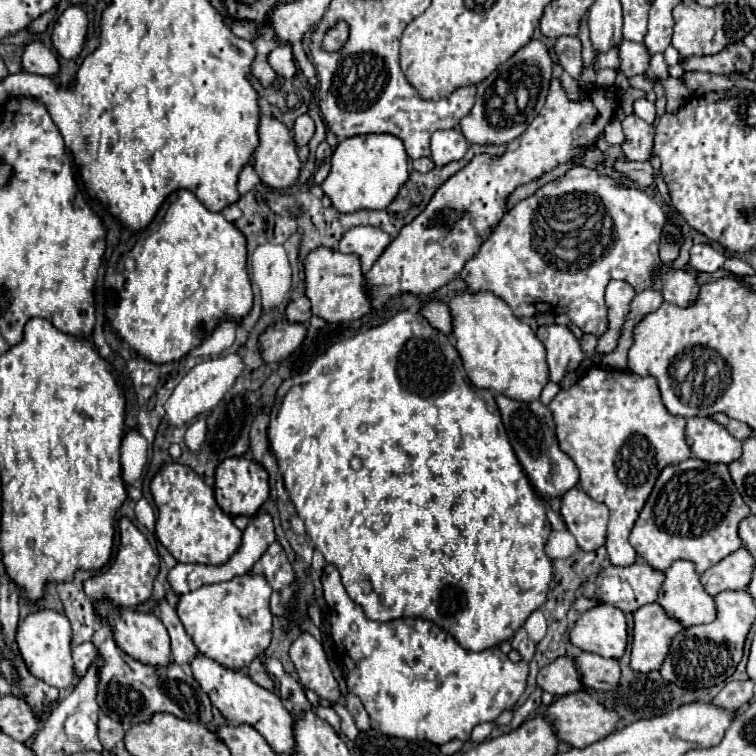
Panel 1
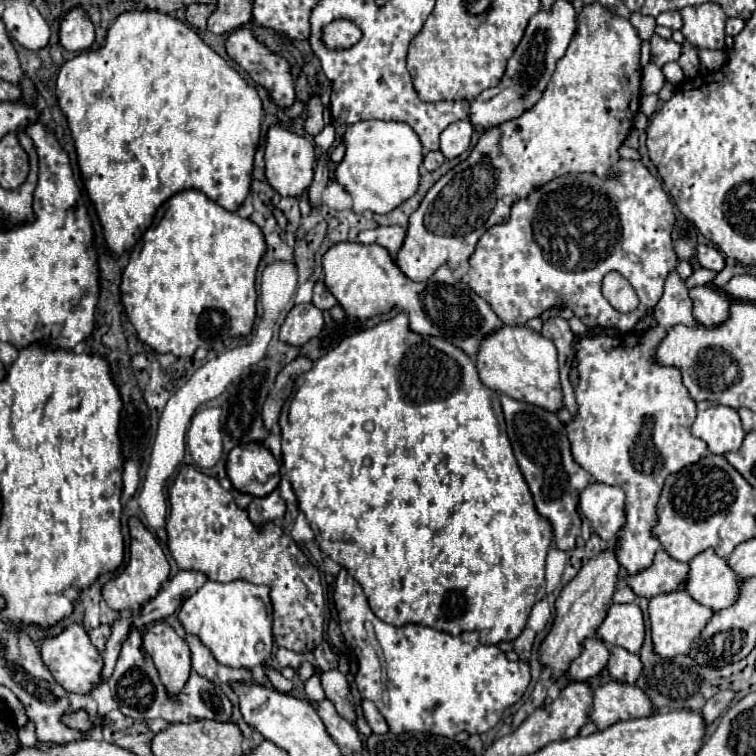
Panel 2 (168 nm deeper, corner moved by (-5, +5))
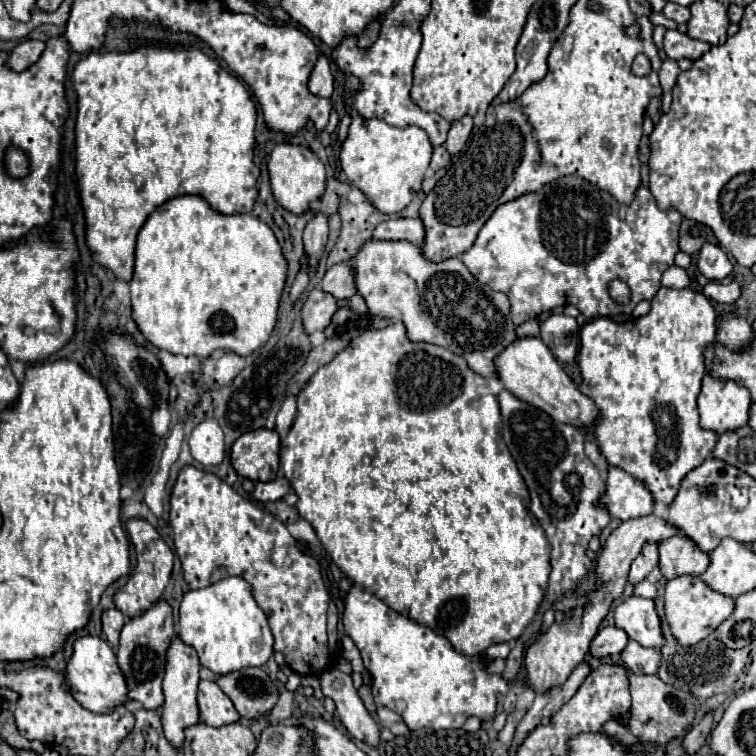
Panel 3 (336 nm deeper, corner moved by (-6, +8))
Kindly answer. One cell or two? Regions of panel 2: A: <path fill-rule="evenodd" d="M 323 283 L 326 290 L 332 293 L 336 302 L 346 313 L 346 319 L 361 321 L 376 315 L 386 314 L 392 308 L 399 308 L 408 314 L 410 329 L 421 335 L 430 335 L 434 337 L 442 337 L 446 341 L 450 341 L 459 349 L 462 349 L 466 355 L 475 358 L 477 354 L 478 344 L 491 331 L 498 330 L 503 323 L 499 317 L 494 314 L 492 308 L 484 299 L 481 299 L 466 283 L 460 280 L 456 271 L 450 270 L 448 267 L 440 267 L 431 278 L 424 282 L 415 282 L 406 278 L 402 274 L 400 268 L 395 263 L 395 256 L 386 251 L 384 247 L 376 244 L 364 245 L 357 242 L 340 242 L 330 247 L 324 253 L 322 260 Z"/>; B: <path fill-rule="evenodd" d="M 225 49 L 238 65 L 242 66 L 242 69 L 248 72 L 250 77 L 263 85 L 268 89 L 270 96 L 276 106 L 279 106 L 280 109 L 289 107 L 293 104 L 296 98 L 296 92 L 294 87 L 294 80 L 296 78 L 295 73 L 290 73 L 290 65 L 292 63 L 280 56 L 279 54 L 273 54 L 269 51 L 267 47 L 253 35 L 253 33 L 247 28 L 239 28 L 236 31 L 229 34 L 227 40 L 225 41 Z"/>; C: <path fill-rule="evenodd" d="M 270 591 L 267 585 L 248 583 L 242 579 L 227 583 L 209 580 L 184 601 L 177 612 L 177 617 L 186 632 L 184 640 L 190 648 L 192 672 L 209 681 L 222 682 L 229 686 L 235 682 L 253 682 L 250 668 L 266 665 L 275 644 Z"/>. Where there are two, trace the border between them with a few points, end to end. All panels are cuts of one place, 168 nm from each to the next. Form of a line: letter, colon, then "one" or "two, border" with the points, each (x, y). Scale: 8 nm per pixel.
A: one
B: one
C: two, border (186, 632), (193, 633), (219, 662), (236, 668), (244, 667), (249, 669)

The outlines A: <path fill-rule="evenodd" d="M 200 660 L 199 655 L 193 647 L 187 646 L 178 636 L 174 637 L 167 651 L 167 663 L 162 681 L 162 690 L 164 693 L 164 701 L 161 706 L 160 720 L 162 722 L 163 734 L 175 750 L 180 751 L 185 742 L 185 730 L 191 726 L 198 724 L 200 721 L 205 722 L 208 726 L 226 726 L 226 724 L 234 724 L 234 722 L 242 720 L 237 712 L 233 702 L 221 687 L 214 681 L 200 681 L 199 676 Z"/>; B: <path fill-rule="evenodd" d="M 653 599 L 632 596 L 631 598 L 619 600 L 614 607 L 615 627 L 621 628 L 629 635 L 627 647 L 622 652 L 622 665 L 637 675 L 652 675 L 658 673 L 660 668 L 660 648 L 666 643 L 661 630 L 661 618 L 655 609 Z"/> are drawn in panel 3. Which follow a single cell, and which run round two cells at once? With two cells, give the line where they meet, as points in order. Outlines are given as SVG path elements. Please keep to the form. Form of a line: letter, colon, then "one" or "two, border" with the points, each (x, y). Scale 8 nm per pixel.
A: two, border (200, 681), (197, 684), (197, 704), (201, 720)
B: two, border (630, 640), (634, 639), (645, 647), (657, 647), (659, 649)

